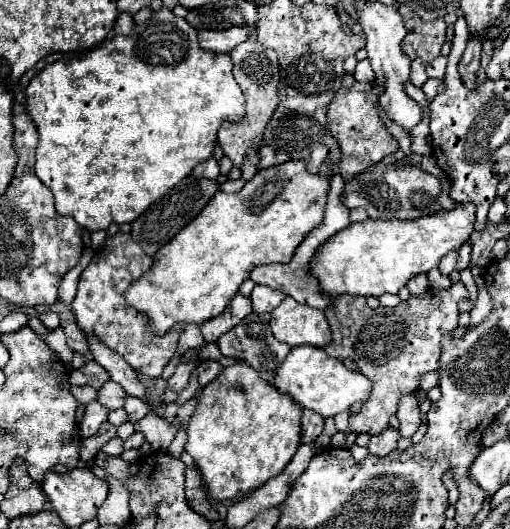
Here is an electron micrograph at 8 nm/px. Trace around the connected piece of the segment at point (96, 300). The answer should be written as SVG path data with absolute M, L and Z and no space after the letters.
M117 233L113 237L107 237L105 247L99 251L101 253L93 255L91 263L85 267L85 271L79 277L77 295L71 303L75 313L75 323L83 331L83 335L87 337L95 335L109 349L117 351L137 373L151 379L159 379L163 367L177 351L177 341L183 327L175 325L165 335L157 335L149 331L149 319L137 309L129 307L125 301L127 289L143 273L151 269L153 259L143 253L139 243L135 243L129 233Z

